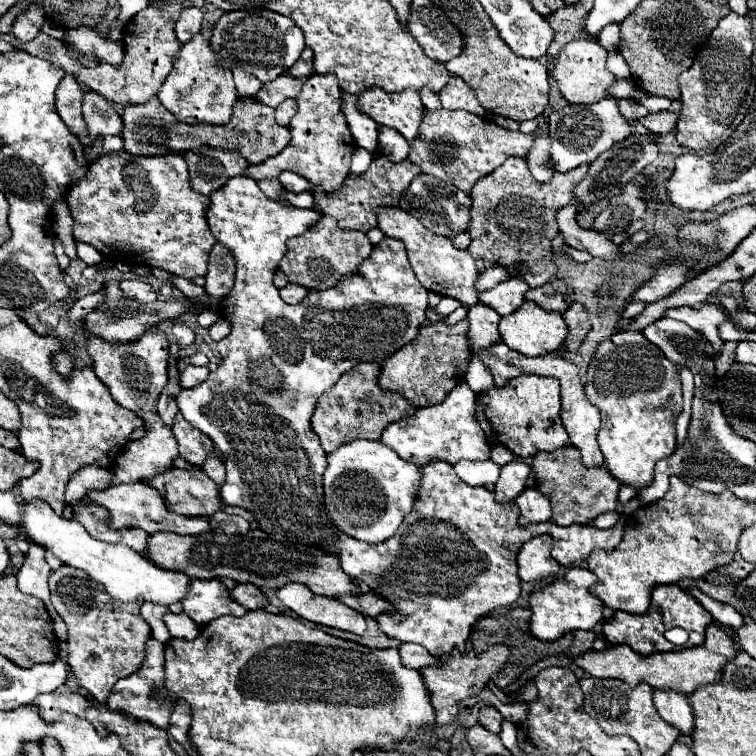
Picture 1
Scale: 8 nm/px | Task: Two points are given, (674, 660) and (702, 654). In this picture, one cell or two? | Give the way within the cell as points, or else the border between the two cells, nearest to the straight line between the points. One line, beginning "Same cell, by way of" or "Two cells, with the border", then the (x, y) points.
Same cell, by way of (688, 660)

